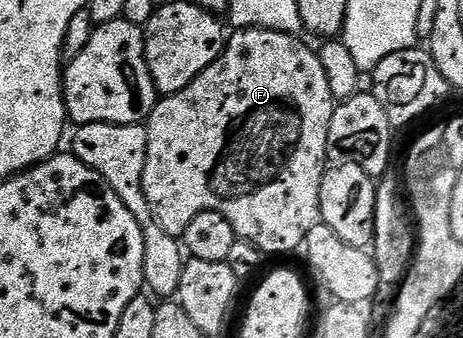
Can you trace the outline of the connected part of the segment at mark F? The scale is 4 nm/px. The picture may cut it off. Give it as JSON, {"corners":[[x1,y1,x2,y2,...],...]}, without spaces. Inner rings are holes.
{"corners":[[252,26,236,29,234,33,228,37,220,58,213,60,213,64,209,64,209,68,205,68,205,72,201,72,201,76,194,78,188,86,181,88,181,92,160,97,153,112,147,117,147,155,143,173,145,200,149,200,149,208,157,224,161,224,161,228,165,228,165,232,169,232,169,236,174,238,182,239,185,228,189,228,190,222,193,221,193,216,208,210,225,216,225,220,233,224,236,239,252,242,264,255,291,254,298,246,300,249,306,243,309,232,313,232,313,228,321,222,321,184,329,169,327,141,337,99,329,88,329,80,325,76,325,68,318,53,314,49,310,50,302,42,302,37]]}

